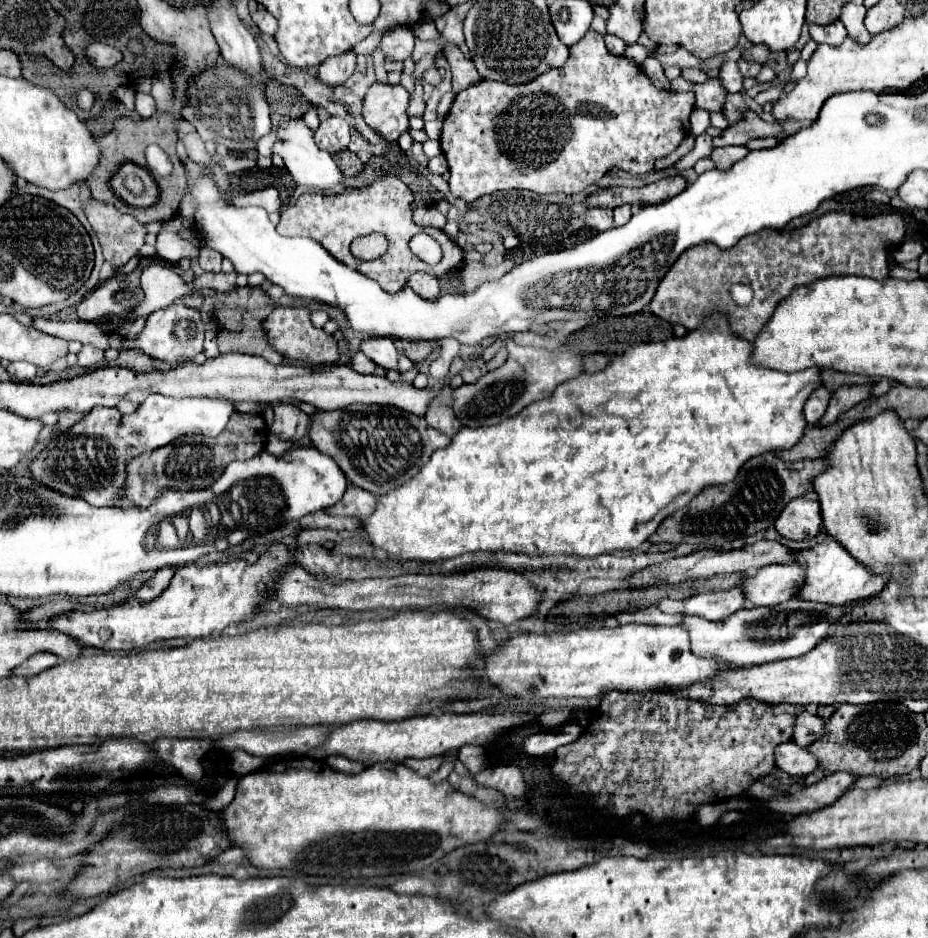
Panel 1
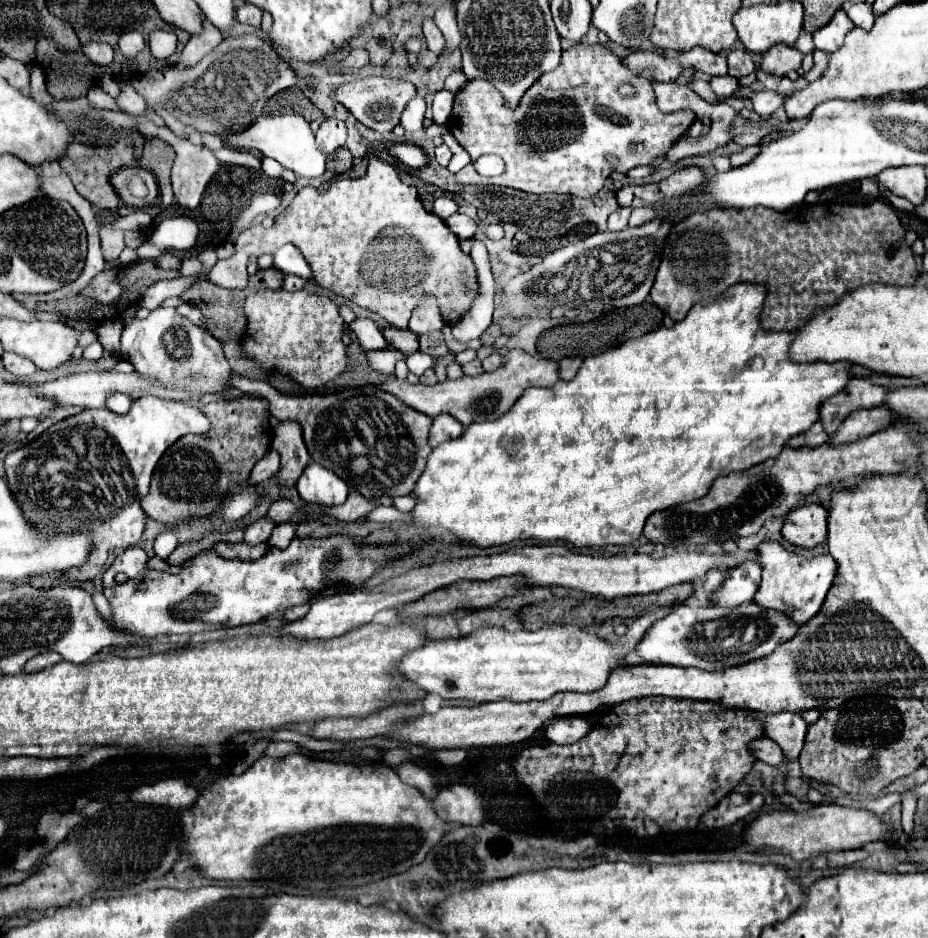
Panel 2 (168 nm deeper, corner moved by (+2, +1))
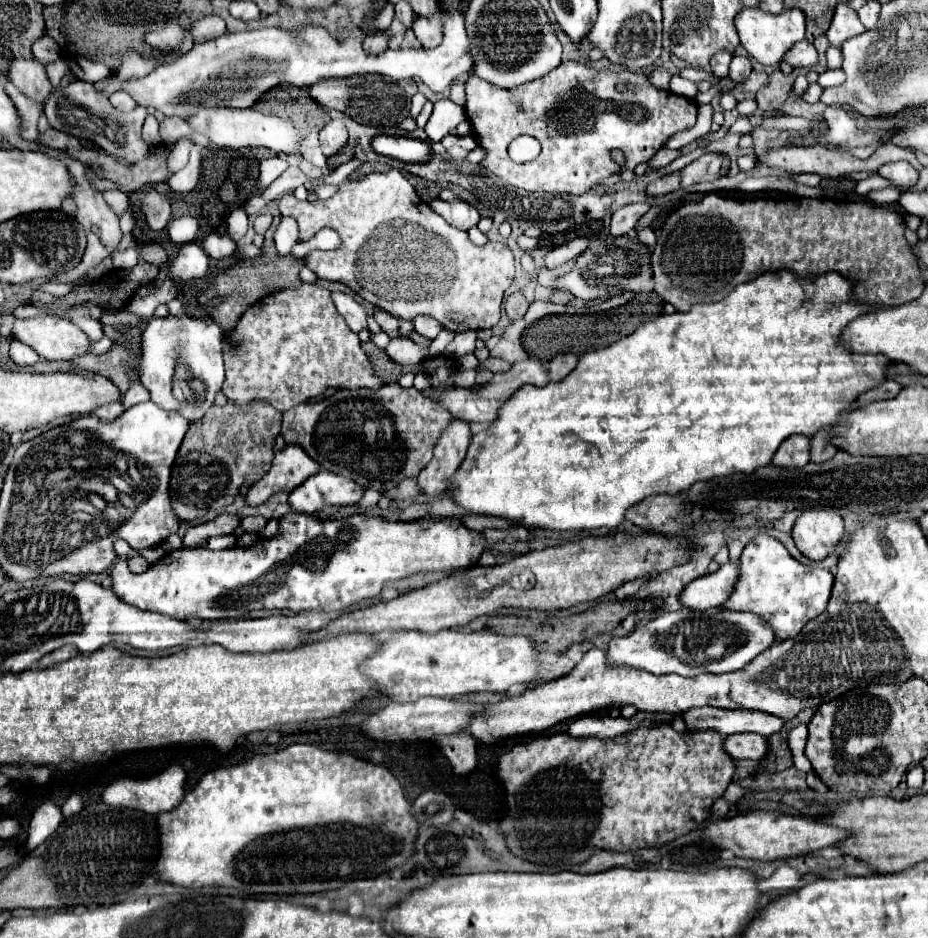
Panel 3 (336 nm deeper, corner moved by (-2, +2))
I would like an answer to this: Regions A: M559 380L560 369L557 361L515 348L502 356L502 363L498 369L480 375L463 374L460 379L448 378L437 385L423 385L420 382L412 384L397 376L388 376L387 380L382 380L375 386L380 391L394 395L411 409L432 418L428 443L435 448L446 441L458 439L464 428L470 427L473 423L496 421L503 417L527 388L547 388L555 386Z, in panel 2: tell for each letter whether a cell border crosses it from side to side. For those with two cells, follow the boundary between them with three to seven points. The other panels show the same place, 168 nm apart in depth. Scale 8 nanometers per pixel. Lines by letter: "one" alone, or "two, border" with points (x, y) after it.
A: two, border (432, 418), (440, 412), (447, 412), (464, 427)

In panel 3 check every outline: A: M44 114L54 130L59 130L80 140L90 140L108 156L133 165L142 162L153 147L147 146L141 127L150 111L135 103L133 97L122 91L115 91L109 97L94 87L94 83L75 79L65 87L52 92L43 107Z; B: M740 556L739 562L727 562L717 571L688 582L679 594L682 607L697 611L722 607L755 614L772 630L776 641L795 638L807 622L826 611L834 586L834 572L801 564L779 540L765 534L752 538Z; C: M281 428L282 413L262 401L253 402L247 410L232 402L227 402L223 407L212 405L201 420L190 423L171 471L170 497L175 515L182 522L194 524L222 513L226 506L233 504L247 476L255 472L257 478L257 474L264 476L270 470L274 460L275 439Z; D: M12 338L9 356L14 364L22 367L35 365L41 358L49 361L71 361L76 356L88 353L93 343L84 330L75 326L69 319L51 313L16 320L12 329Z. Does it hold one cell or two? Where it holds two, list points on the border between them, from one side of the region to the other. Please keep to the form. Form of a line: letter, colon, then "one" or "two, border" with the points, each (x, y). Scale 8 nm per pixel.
A: two, border (108, 97), (117, 109), (124, 112), (129, 111), (137, 104)
B: two, border (737, 562), (738, 576), (722, 607)
C: one
D: two, border (13, 338), (26, 343), (40, 358)

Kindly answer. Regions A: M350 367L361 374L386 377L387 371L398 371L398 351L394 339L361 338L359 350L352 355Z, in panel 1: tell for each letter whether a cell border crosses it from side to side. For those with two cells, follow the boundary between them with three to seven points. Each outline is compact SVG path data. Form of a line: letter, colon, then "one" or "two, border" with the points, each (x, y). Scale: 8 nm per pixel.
A: two, border (359, 350), (373, 361), (386, 371)

